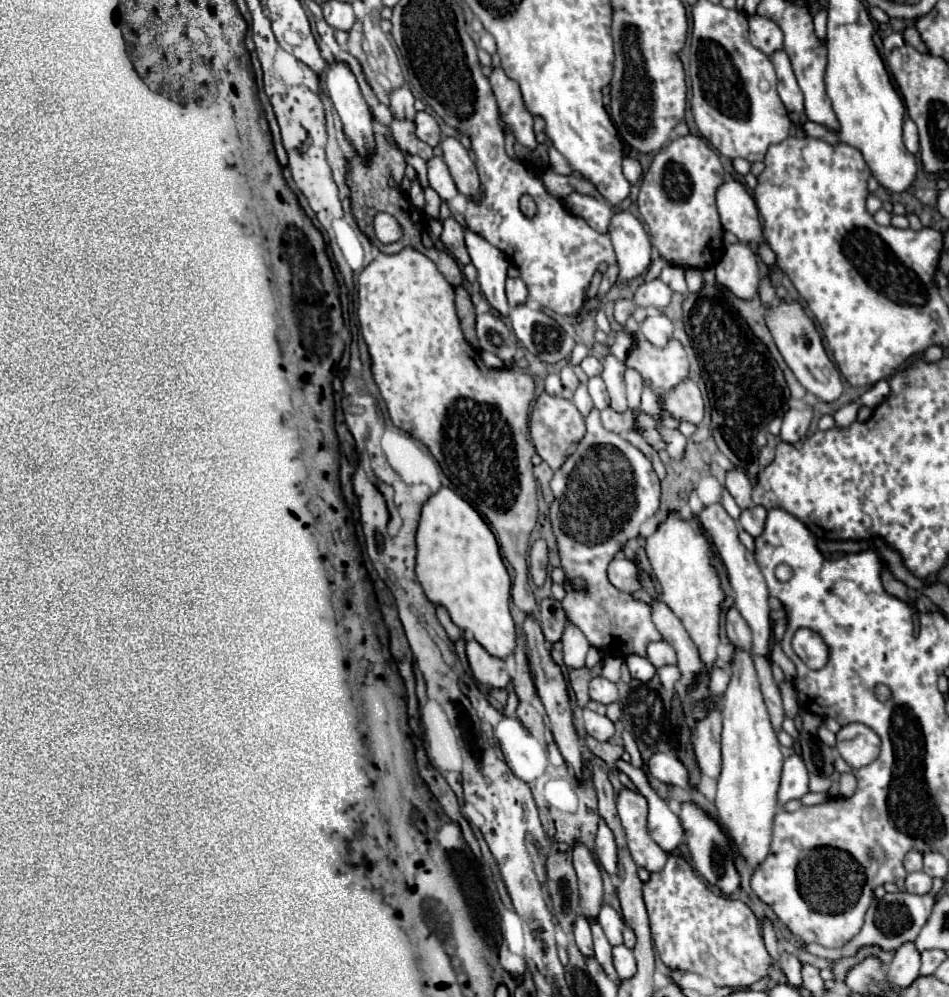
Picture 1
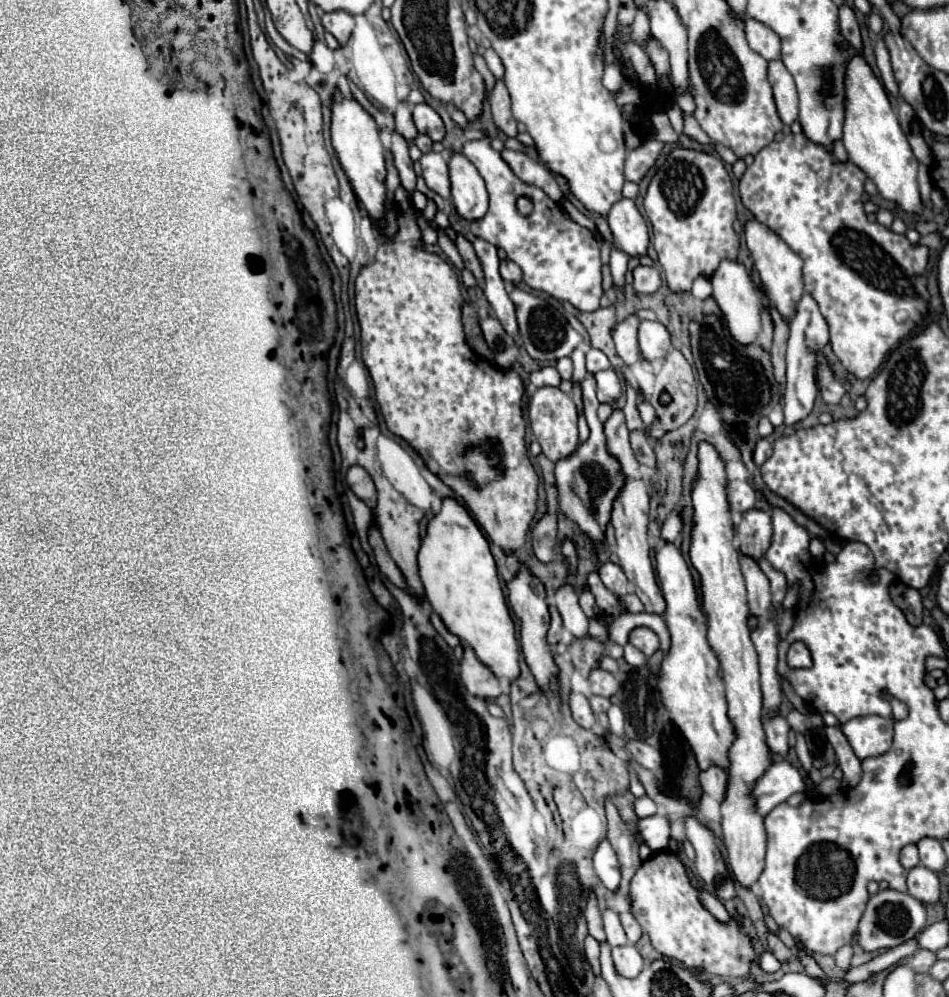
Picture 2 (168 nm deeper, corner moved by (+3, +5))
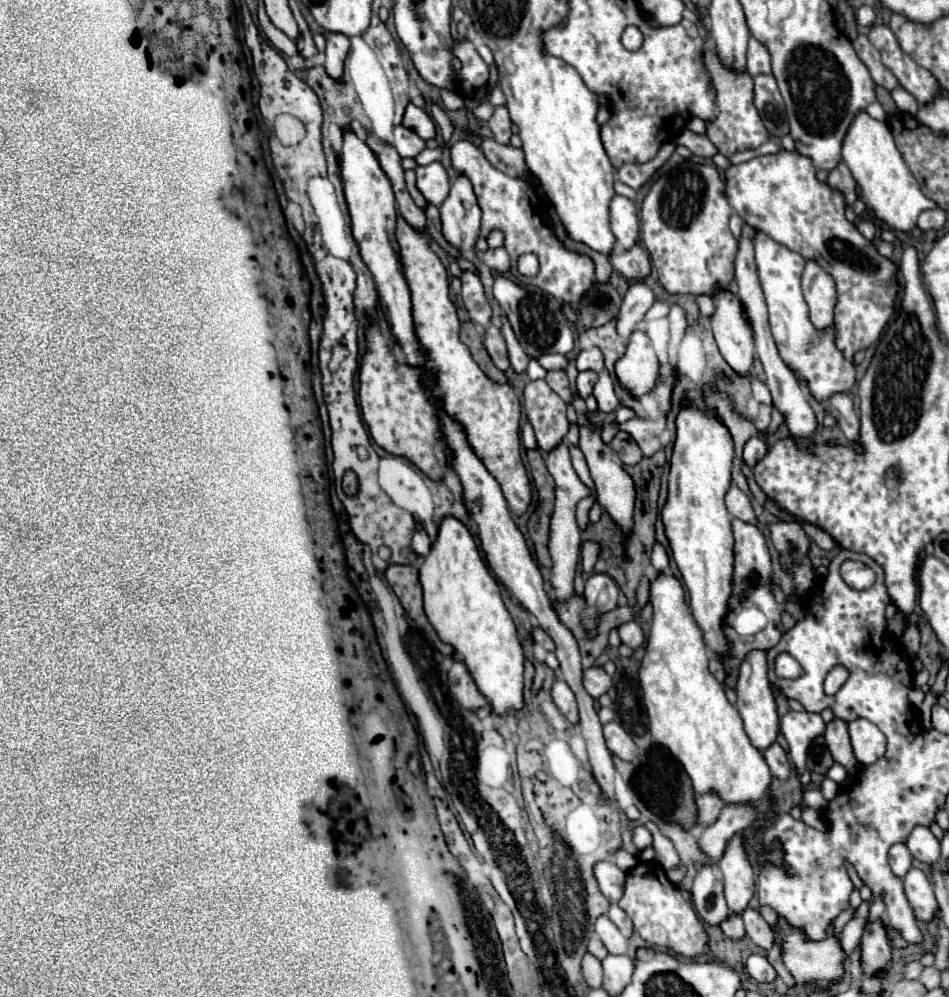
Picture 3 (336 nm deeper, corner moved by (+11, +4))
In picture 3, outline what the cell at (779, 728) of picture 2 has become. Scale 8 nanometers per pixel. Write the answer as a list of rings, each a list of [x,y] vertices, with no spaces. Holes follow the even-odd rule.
[[[773,742],[769,748],[765,748],[765,750],[763,750],[763,756],[765,756],[765,762],[769,764],[771,772],[773,772],[777,778],[785,780],[785,778],[791,776],[791,770],[793,770],[793,768],[791,768],[791,762],[789,762],[785,750],[783,750],[777,742]]]

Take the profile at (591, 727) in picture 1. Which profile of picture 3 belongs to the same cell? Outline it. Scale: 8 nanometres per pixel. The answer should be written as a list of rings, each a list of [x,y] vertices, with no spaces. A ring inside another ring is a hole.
[[[557,680],[557,682],[553,684],[553,702],[557,704],[557,708],[563,712],[563,716],[565,716],[571,724],[577,724],[577,722],[579,722],[577,700],[575,700],[571,688],[569,688],[563,680]]]

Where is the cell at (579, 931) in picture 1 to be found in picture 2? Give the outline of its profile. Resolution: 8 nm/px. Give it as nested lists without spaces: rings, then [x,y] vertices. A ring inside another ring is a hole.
[[[593,937],[585,939],[585,957],[587,957],[593,973],[601,975],[601,971],[599,971],[599,943]]]

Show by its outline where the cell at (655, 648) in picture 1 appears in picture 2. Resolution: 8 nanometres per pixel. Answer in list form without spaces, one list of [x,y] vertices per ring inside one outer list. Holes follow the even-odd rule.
[[[637,627],[637,629],[633,629],[631,635],[629,635],[629,643],[635,645],[637,649],[641,649],[647,657],[651,657],[651,655],[659,649],[659,639],[657,639],[657,635],[655,635],[651,629],[647,629],[647,627]]]

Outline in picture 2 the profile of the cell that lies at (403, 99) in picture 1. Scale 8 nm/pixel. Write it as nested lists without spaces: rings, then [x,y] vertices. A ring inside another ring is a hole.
[[[401,101],[397,105],[397,111],[395,111],[395,131],[399,135],[403,135],[409,143],[413,143],[415,135],[419,135],[419,131],[413,125],[413,119],[411,119],[411,105],[405,103],[405,101]]]

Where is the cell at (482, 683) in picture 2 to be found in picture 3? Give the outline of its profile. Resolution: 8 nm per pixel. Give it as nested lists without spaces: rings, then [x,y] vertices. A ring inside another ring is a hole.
[[[459,660],[449,670],[449,690],[467,710],[479,710],[481,706],[487,706],[487,698],[477,690],[467,666]]]

